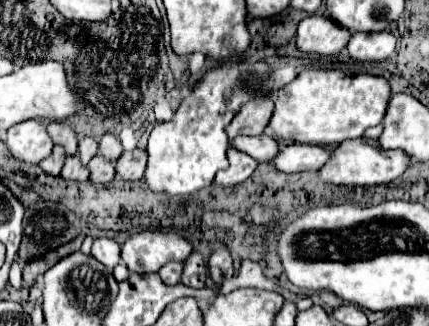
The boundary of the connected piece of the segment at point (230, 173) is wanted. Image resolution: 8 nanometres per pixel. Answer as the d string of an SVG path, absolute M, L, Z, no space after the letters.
M235 148L227 150L227 160L229 160L229 168L219 170L215 176L217 186L237 186L245 182L257 168L257 160L253 160L249 154L243 154Z

